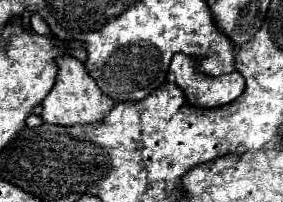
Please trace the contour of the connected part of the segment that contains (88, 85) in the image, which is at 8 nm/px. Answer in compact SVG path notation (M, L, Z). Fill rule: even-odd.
M69 55L57 57L55 63L57 63L55 85L49 91L49 95L43 99L43 103L41 103L43 111L39 117L51 125L79 125L79 123L85 125L85 123L95 123L99 119L105 119L109 115L111 107L115 107L115 101L107 99L107 95L103 95L99 91L95 81L87 75L83 63Z

